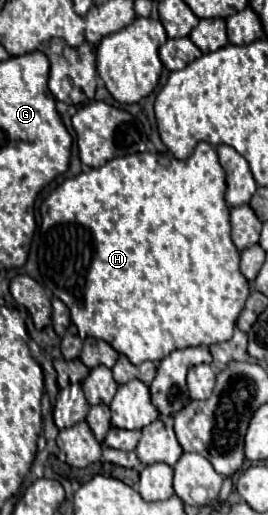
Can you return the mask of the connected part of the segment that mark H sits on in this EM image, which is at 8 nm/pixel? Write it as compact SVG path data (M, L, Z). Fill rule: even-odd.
M198 142L194 152L186 160L176 160L170 154L130 154L122 158L112 158L100 168L92 168L88 172L80 172L74 178L64 180L42 204L40 204L40 236L42 236L42 246L38 250L38 264L40 264L40 274L44 280L44 286L52 292L52 296L60 298L70 314L72 322L78 328L78 334L82 340L86 338L98 338L108 342L116 352L124 354L134 366L152 360L160 362L164 356L168 356L176 348L190 348L190 346L212 346L220 344L232 338L238 314L244 308L244 302L248 298L250 286L246 278L240 274L240 254L236 246L230 240L230 208L224 202L224 170L218 162L216 148L210 146L208 142Z

